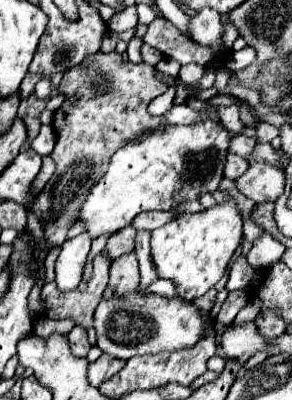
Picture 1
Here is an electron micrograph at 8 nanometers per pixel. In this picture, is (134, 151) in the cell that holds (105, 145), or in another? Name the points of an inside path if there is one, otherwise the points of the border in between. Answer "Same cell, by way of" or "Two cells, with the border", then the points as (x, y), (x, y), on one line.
Two cells, with the border (105, 173), (108, 170), (110, 159), (113, 157), (113, 154), (117, 153), (117, 150), (120, 150), (123, 146), (141, 137), (143, 134), (154, 132)

